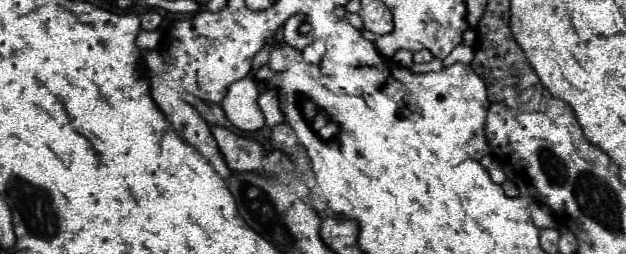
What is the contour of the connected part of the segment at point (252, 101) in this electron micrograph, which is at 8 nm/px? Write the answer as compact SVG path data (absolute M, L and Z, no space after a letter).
M249 74L243 80L237 80L235 84L229 86L221 106L233 126L237 126L243 132L251 132L265 126L257 98L259 98L259 90L255 82L255 74Z

